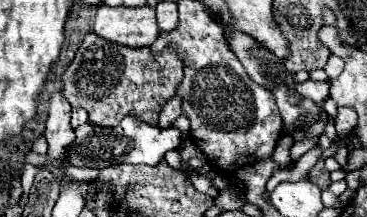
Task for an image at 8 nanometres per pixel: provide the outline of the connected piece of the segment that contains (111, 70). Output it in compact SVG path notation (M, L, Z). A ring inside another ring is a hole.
M86 34L72 64L62 76L62 94L72 106L88 110L88 118L98 126L116 126L124 116L132 114L148 124L156 124L162 106L176 94L182 78L184 62L172 50L152 56L148 48L126 48Z

